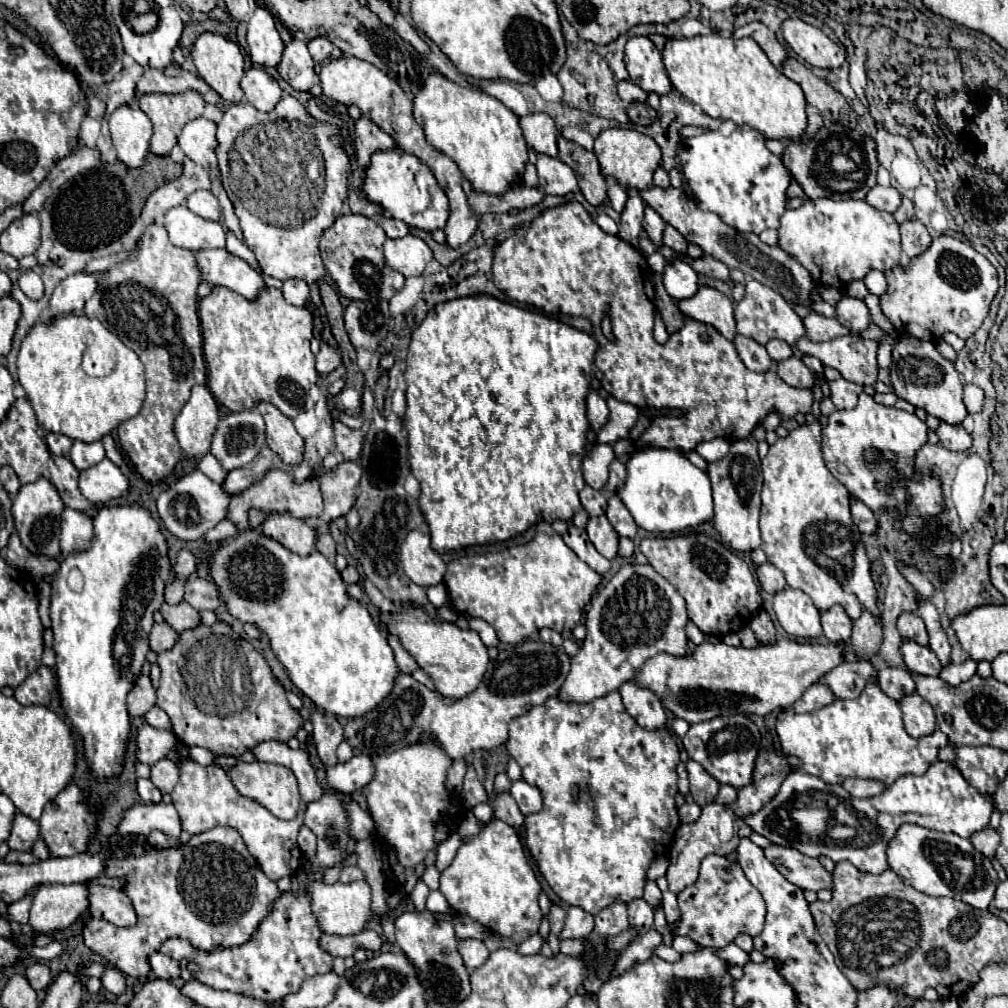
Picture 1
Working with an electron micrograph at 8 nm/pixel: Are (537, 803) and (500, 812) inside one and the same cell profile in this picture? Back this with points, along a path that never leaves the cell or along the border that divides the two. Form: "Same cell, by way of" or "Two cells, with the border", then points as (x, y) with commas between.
Two cells, with the border (508, 791), (509, 794), (511, 794), (511, 796), (515, 799), (515, 802), (517, 802), (519, 810), (521, 810), (521, 812), (526, 817)

